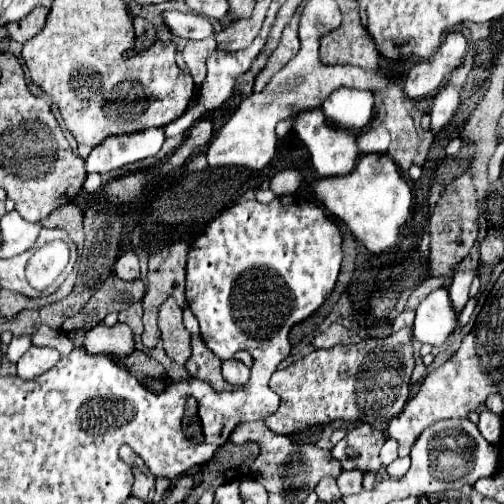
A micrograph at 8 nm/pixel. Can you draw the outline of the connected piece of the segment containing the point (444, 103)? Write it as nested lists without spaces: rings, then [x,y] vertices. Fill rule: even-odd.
[[[451,84],[443,86],[435,96],[435,104],[431,110],[431,132],[441,132],[449,124],[451,116],[457,110],[457,104],[459,104],[459,92]]]

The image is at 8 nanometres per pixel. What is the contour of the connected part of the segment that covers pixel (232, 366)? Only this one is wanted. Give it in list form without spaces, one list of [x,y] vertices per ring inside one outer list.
[[[233,358],[227,360],[227,362],[223,362],[223,378],[225,378],[229,384],[233,384],[233,386],[243,386],[243,384],[247,384],[249,376],[251,376],[251,372],[249,372],[249,368],[247,368],[243,362],[233,360]]]

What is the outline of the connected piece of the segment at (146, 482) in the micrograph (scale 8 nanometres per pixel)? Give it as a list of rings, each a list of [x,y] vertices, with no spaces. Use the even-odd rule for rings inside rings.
[[[123,446],[123,458],[135,472],[133,496],[139,496],[139,498],[145,500],[149,496],[149,490],[155,486],[155,476],[151,476],[151,470],[145,466],[145,462],[133,450],[129,450],[127,446]]]

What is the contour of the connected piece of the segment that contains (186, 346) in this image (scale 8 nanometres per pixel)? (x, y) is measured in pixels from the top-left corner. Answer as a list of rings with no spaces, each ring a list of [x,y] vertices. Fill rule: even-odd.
[[[167,298],[159,308],[159,330],[165,352],[179,366],[183,366],[191,356],[191,336],[183,326],[181,314],[183,312],[173,298]]]

